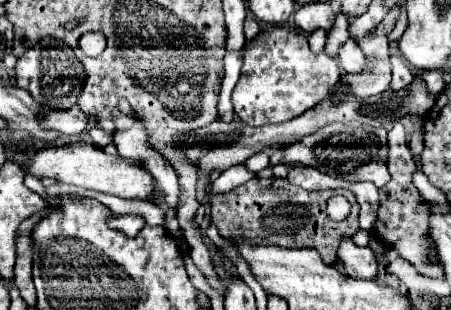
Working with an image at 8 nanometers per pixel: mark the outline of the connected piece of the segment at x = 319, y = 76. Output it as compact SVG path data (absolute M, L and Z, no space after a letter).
M276 27L262 31L244 47L244 67L232 91L232 105L236 115L252 127L284 123L326 99L338 79L338 63L332 61L332 57L326 53L314 55L304 35L286 27Z

